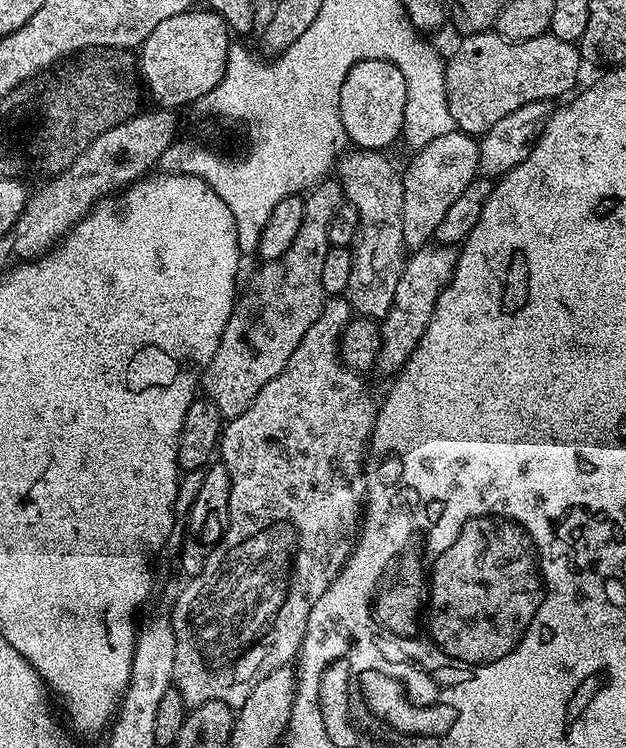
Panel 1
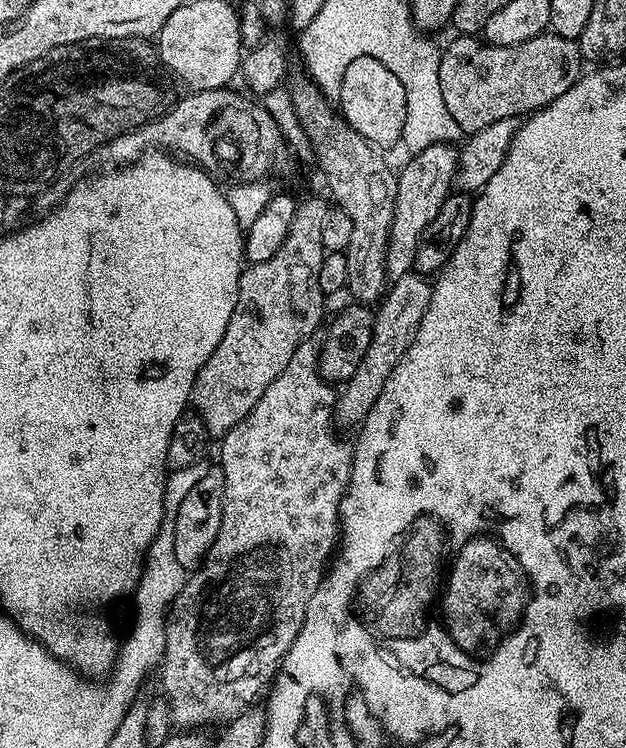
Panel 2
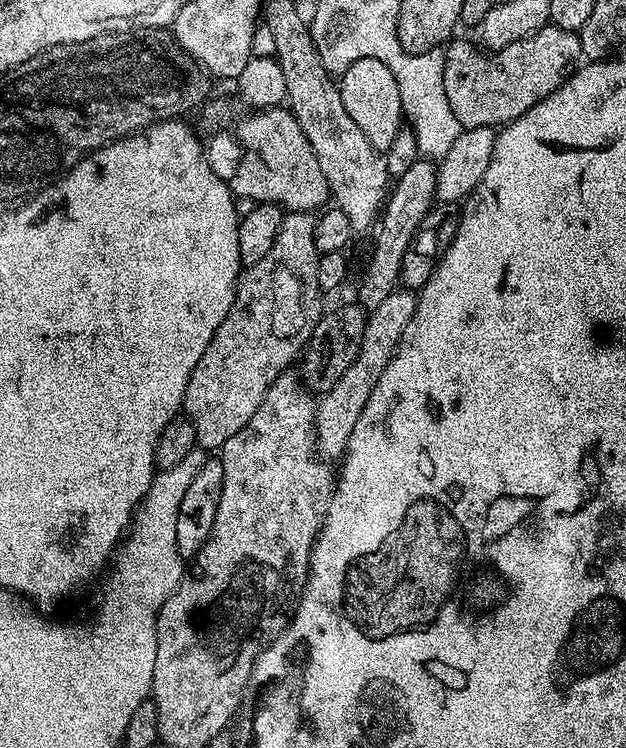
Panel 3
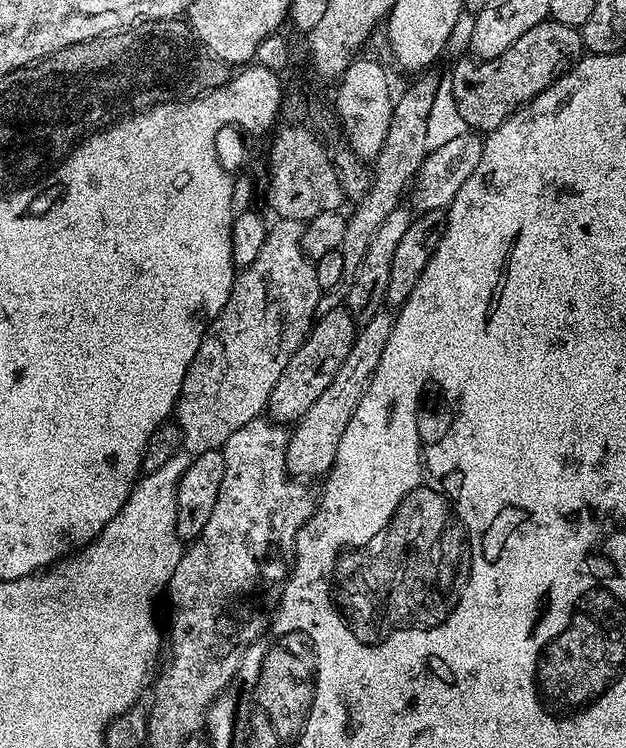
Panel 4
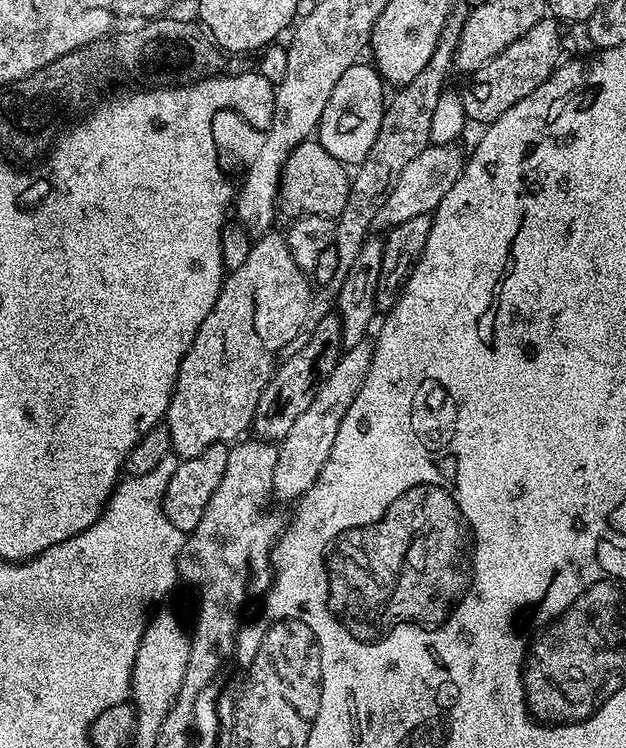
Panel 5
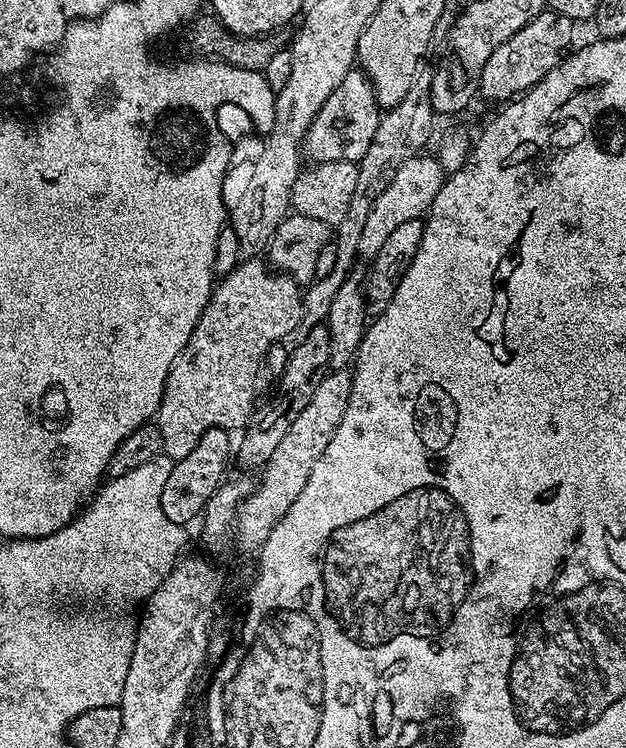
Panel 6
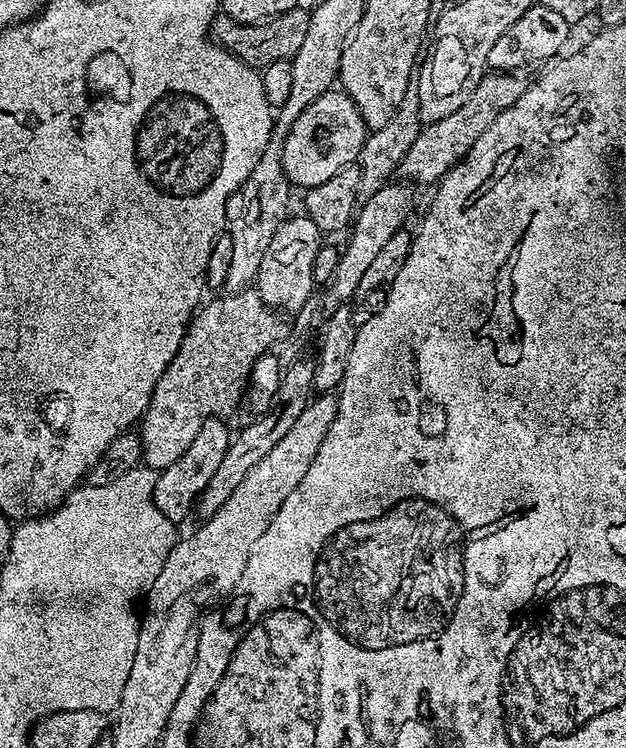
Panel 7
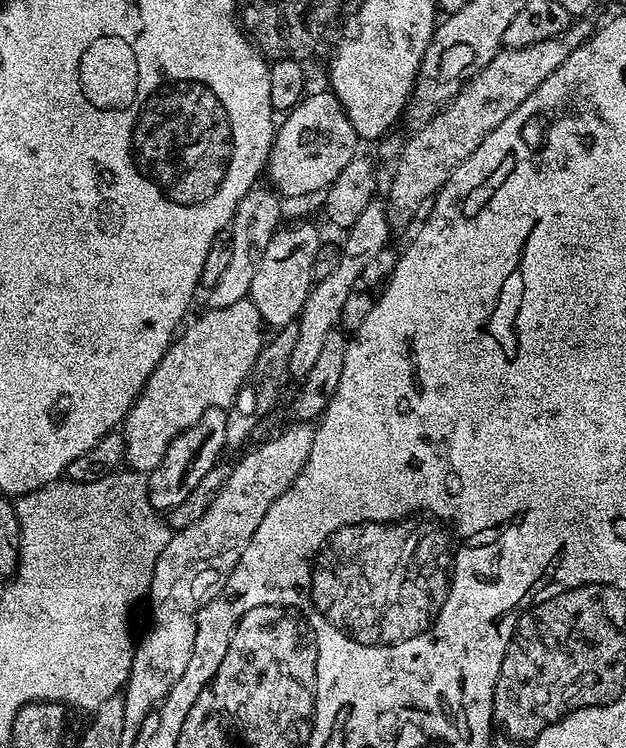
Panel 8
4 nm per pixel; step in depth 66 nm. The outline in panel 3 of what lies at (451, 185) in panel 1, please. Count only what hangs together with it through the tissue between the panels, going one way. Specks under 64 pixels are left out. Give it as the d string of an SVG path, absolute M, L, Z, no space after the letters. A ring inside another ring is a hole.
M417 158L406 170L406 174L395 177L387 194L386 207L378 217L376 245L372 248L372 257L364 268L364 277L360 280L361 308L371 310L383 302L390 293L397 291L400 284L402 258L406 258L412 239L426 214L437 203L436 198L436 164L428 158Z

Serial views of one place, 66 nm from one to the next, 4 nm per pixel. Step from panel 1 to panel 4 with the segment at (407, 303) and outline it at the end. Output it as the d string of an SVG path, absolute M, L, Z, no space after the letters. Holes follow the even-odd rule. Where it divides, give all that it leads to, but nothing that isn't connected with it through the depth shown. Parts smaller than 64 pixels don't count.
M381 310L370 322L359 325L354 346L342 362L342 370L334 374L334 382L322 390L318 402L306 410L302 419L297 420L288 438L288 475L305 482L311 476L327 477L334 466L334 458L338 454L338 442L342 442L342 433L350 418L354 418L354 410L358 410L358 402L362 402L362 394L366 394L368 384L372 381L374 370L378 370L378 358L382 358L382 350L386 350L386 341L390 338L393 317Z

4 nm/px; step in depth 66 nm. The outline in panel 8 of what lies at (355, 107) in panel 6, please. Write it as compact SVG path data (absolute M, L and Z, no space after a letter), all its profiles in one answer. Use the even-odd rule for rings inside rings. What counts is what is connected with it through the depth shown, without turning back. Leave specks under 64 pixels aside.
M331 90L305 95L304 99L279 121L272 137L272 149L268 155L266 165L266 180L281 197L308 196L311 192L319 193L327 189L329 184L338 178L338 174L352 160L357 159L356 144L358 137L354 126L350 126L350 118L346 118L346 110L338 102L338 98Z

